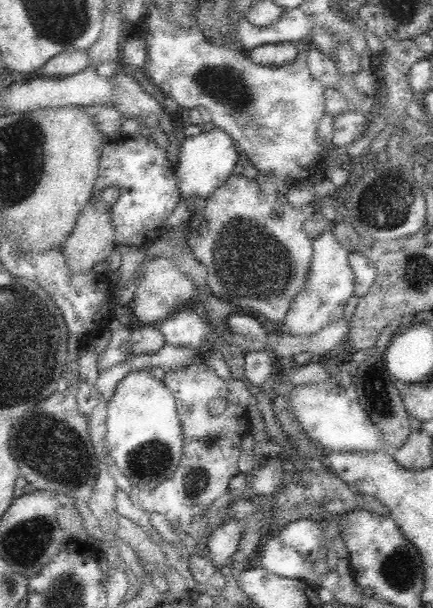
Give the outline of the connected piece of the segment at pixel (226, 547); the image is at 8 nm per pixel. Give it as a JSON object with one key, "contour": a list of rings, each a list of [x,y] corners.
{"contour":[[[235,520],[218,525],[207,535],[207,547],[213,565],[219,570],[228,565],[232,556],[239,552],[238,543],[242,537],[244,524]]]}

